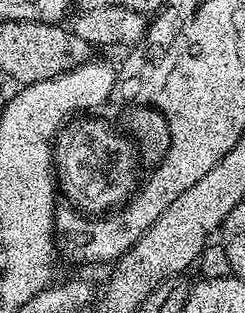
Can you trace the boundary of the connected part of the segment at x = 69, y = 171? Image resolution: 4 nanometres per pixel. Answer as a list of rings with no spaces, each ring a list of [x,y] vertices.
[[[87,117],[72,118],[60,128],[53,141],[53,169],[58,190],[67,197],[66,202],[84,214],[99,215],[124,204],[131,197],[137,185],[135,177],[139,163],[134,144],[121,131],[102,118],[83,118]]]

